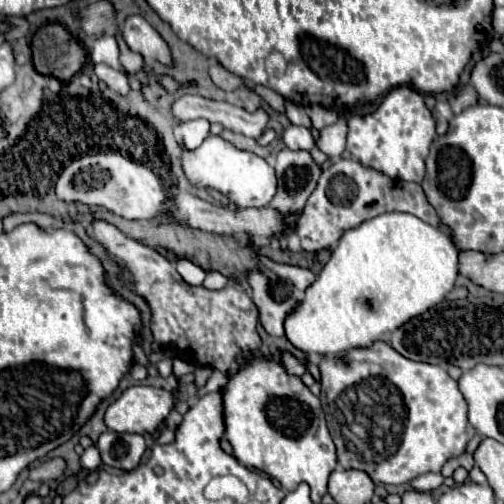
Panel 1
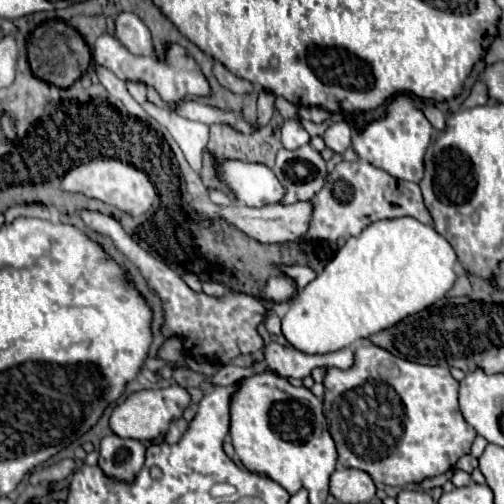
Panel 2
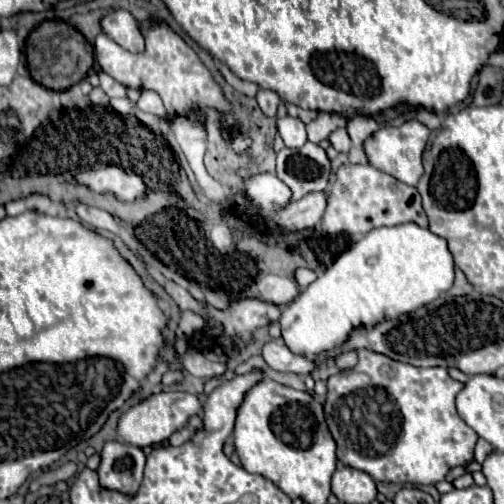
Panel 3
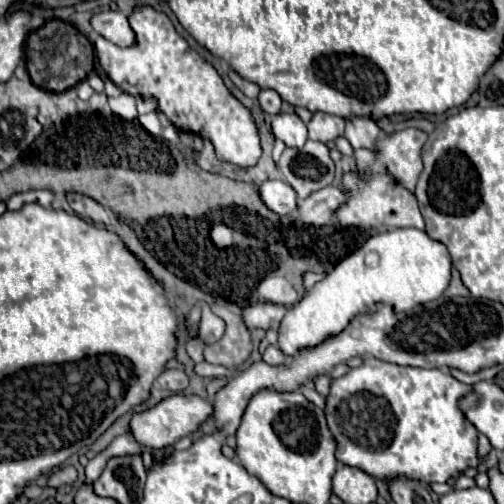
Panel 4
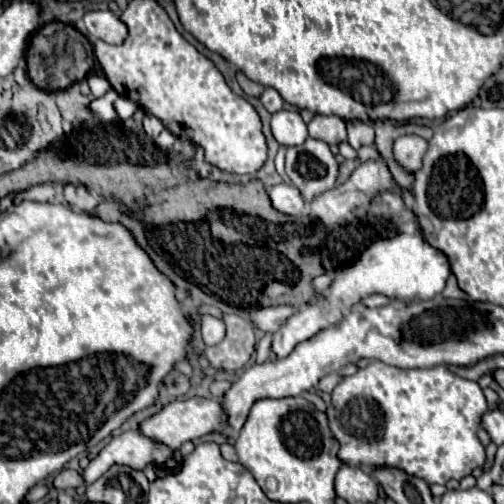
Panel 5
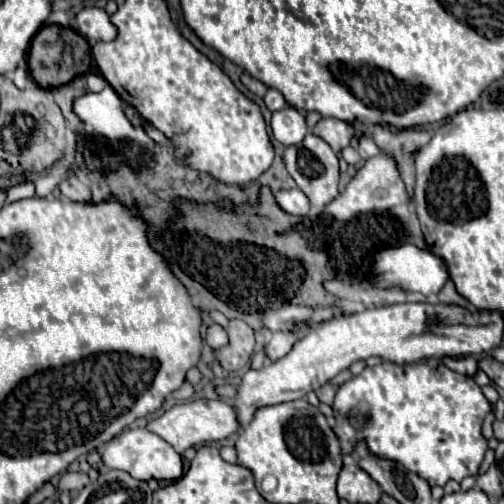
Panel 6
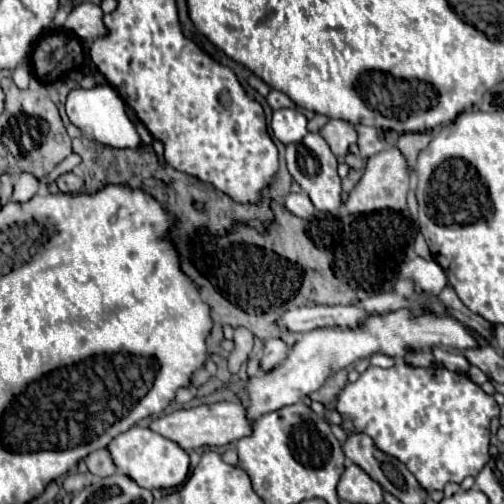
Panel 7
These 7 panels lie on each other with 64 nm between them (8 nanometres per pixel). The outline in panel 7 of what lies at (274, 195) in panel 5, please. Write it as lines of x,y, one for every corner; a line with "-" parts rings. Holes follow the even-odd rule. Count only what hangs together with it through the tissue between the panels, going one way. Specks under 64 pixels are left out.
296,192
288,194
288,196
284,198
284,206
286,206
292,214
296,214
296,216
300,216
300,218
310,218
310,216
314,214
312,202
310,202
308,196
304,196
302,192
300,192
300,194
296,194

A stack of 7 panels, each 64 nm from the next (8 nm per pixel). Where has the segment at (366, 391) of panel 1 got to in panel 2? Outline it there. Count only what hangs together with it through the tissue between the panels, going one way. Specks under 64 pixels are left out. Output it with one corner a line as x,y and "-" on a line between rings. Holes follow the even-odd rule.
364,342
356,348
354,352
354,364
348,370
340,370
340,368
326,368
324,374
324,416
328,420
328,432
332,434
334,442
336,442
336,450
338,450
338,462
346,468
358,468
364,470
372,476
374,482
380,484
388,484
388,486
404,486
410,482
420,482
426,476
438,476
444,474
450,466
454,466
454,462
470,452
470,446
474,442
476,430
464,420
460,408
458,408
458,382
452,378
452,374
448,372
448,368
442,366
424,366
424,364
416,364
398,356
392,356
392,352
384,352
384,348
372,344
372,342

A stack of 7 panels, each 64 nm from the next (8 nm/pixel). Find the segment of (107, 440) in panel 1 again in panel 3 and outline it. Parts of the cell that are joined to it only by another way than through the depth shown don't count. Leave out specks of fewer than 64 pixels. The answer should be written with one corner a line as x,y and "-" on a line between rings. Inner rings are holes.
110,440
104,444
100,452
100,484
110,490
118,490
124,494
134,494
142,482
146,456
142,448
132,444

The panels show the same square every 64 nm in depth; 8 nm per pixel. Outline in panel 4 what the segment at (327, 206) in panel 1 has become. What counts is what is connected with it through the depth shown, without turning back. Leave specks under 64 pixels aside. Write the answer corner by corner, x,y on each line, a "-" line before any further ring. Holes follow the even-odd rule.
358,170
344,172
340,190
348,194
348,200
334,212
336,226
356,226
362,230
406,228
406,226
420,230
424,228
424,218
418,210
416,196
386,172
358,172

